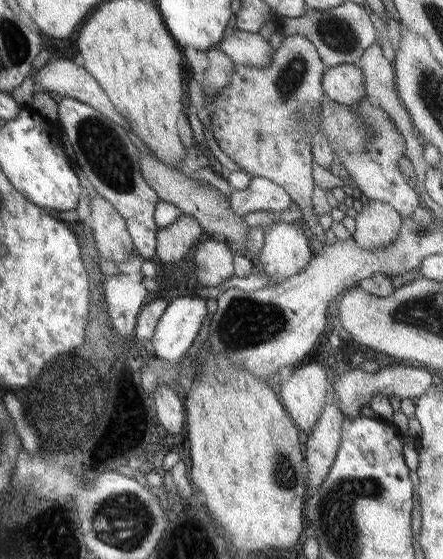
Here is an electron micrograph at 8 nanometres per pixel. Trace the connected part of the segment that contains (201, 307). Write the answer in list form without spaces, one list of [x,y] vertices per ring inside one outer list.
[[[192,295],[177,297],[167,305],[151,340],[157,357],[171,364],[183,362],[207,316],[205,302]]]

